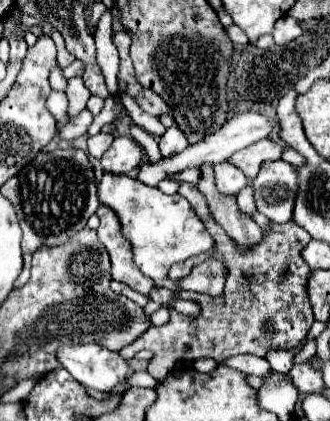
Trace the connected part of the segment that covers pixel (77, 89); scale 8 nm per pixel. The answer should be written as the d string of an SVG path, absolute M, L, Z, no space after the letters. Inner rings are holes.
M73 77L69 79L69 85L65 89L65 95L69 99L69 115L79 115L83 109L85 109L85 103L87 99L91 97L91 93L85 89L83 85L83 79L81 77Z

